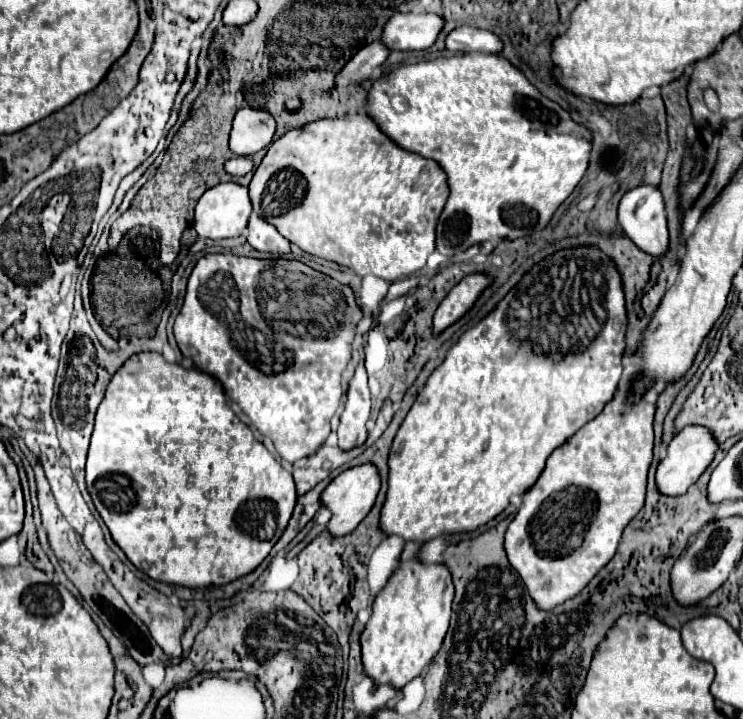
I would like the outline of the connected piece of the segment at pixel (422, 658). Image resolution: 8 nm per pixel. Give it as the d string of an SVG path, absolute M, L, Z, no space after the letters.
M415 551L413 557L401 561L391 573L375 597L371 619L361 633L365 675L375 683L389 683L395 689L405 687L421 675L423 667L441 647L449 629L451 603L455 597L451 571L445 563L423 563L419 553L421 551Z

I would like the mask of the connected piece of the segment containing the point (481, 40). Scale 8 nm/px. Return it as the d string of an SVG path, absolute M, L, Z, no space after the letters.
M461 25L461 27L453 29L445 37L445 47L449 51L463 51L463 53L469 53L469 51L499 53L503 49L497 35L493 35L491 31L485 31L485 29L469 27L469 25Z

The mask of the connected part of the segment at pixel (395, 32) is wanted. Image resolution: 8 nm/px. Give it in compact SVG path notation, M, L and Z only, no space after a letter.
M395 13L387 19L381 41L389 51L423 51L435 43L441 27L443 19L433 13Z

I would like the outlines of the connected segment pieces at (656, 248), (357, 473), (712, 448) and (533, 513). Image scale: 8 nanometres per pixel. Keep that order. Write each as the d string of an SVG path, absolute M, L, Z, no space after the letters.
M639 185L631 191L627 191L619 203L619 223L623 231L633 239L637 247L641 247L649 255L663 255L669 243L669 233L667 233L667 219L665 219L665 209L663 209L663 197L661 191L653 185Z
M363 463L363 465L351 467L351 469L345 469L343 473L339 473L321 495L323 505L329 507L333 513L333 517L327 525L329 533L335 537L351 533L375 505L379 489L381 489L381 477L379 477L379 469L373 463Z
M689 425L683 431L679 431L673 441L669 443L667 449L667 457L657 465L657 473L655 473L655 483L659 487L661 495L667 497L679 497L683 493L687 493L687 489L701 477L701 473L709 467L709 463L713 461L717 451L717 443L713 439L713 435L705 429L705 427L697 427L697 425Z
M625 377L605 409L549 455L545 471L523 495L523 503L507 527L505 551L509 563L521 575L539 609L553 609L555 605L575 597L597 575L597 571L611 561L623 529L643 507L647 469L653 459L655 405L649 403L645 395L639 403L627 403L631 379L635 377Z

